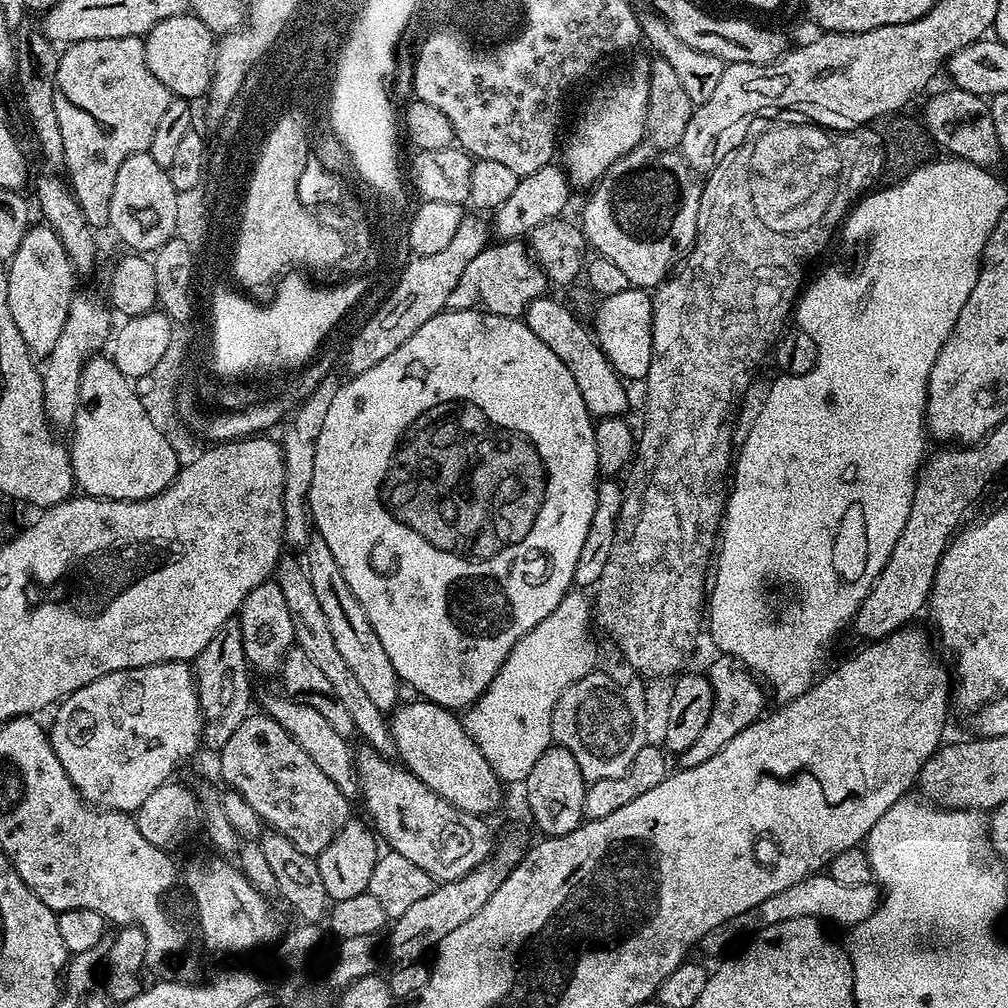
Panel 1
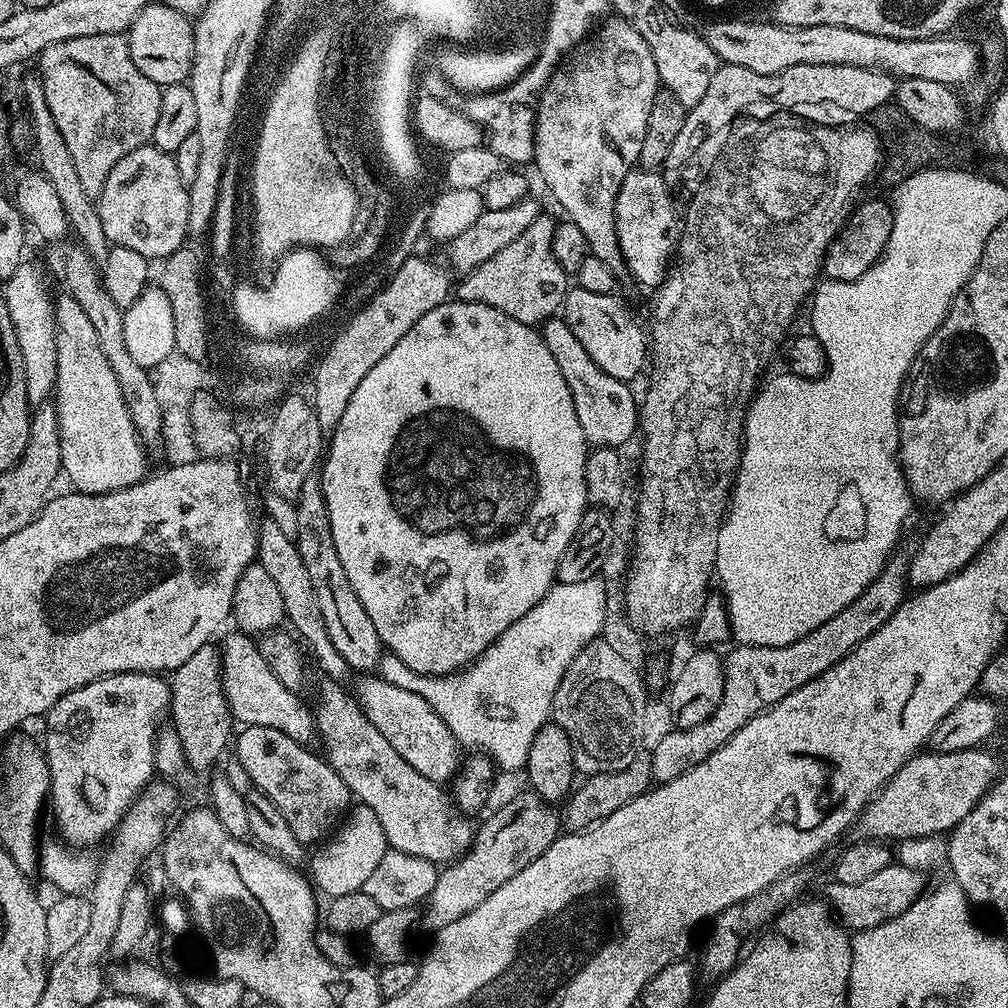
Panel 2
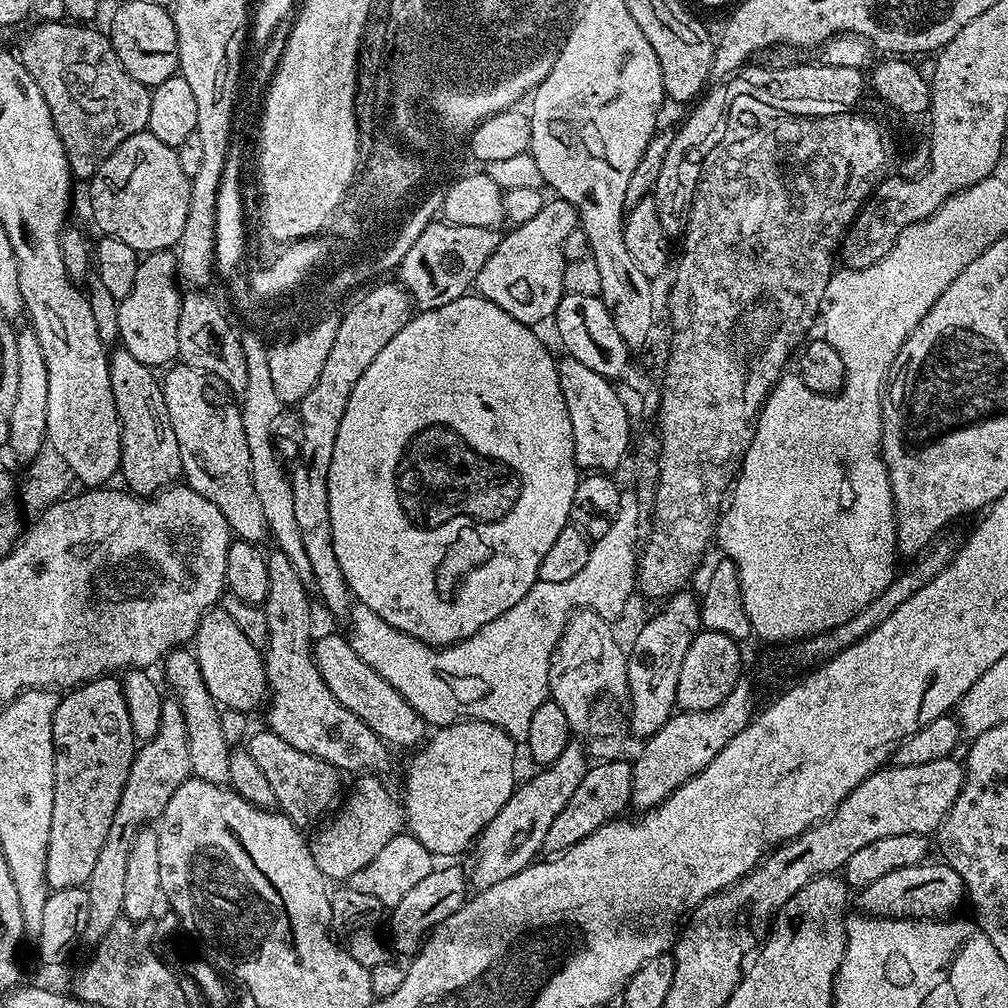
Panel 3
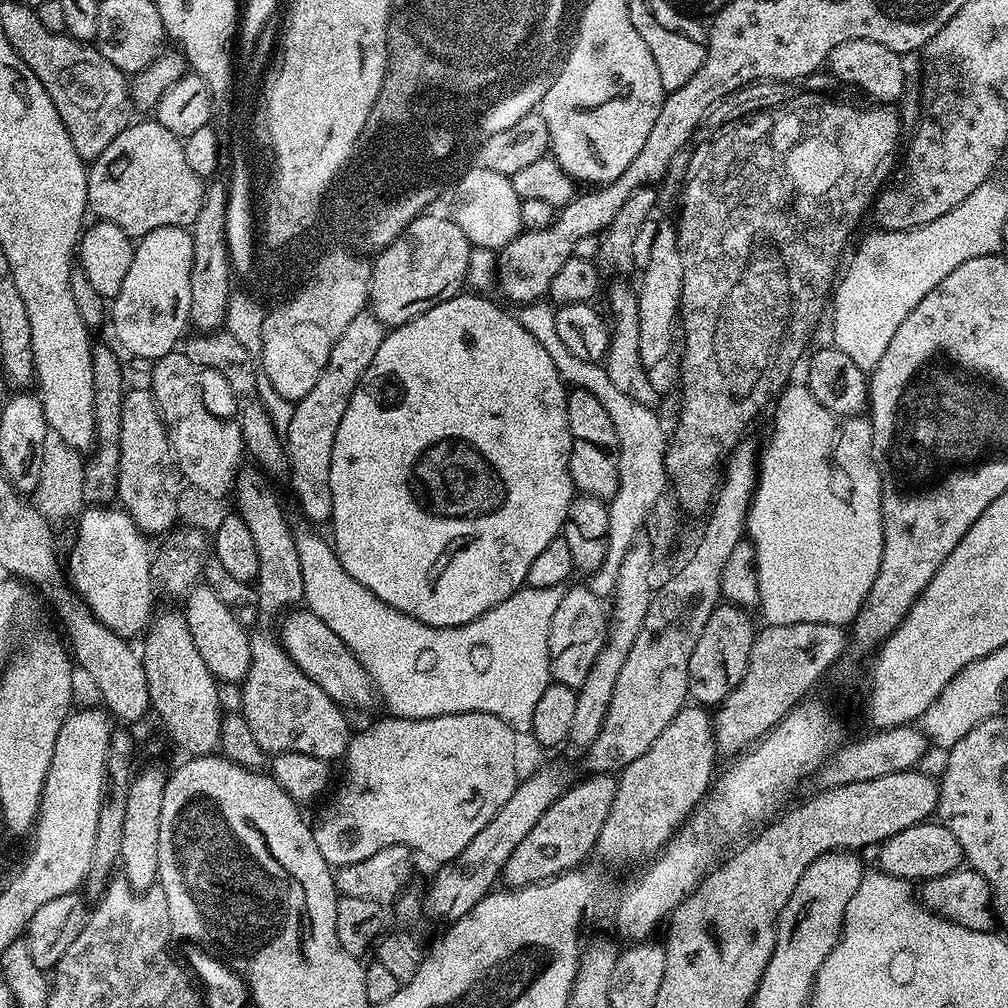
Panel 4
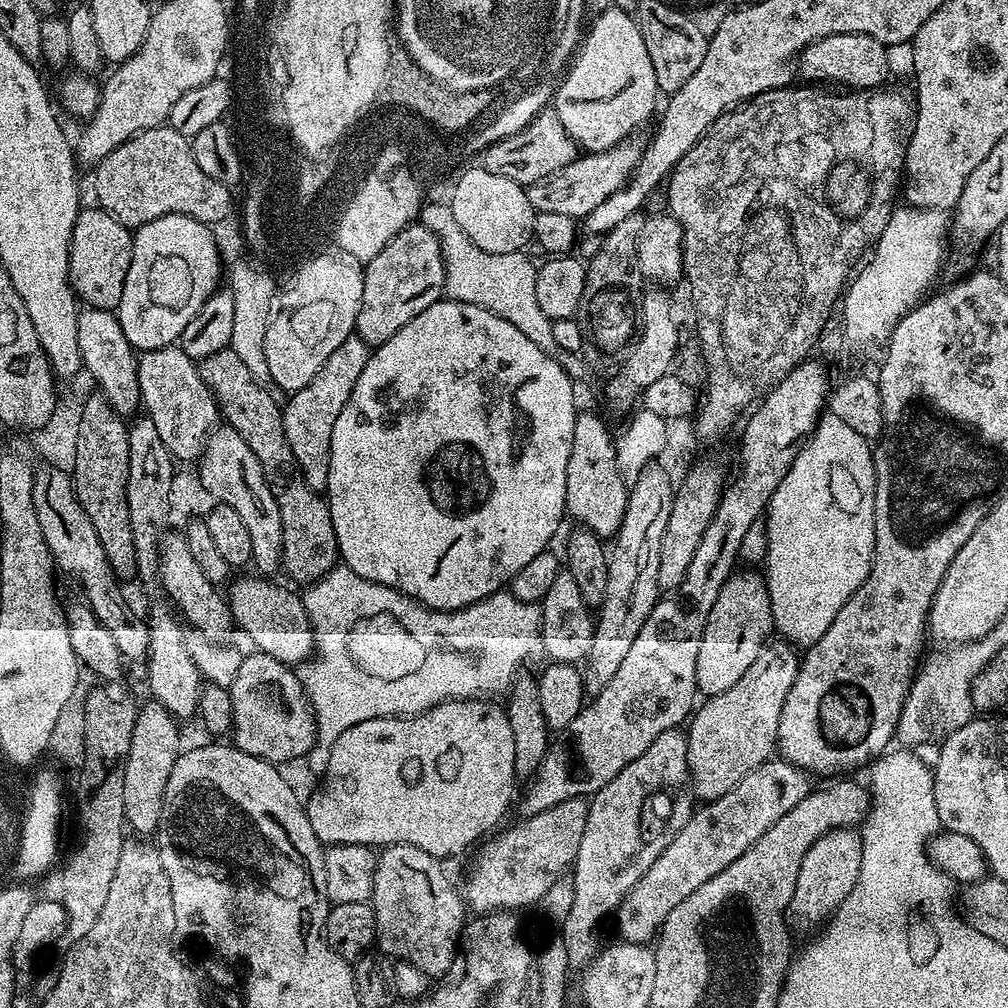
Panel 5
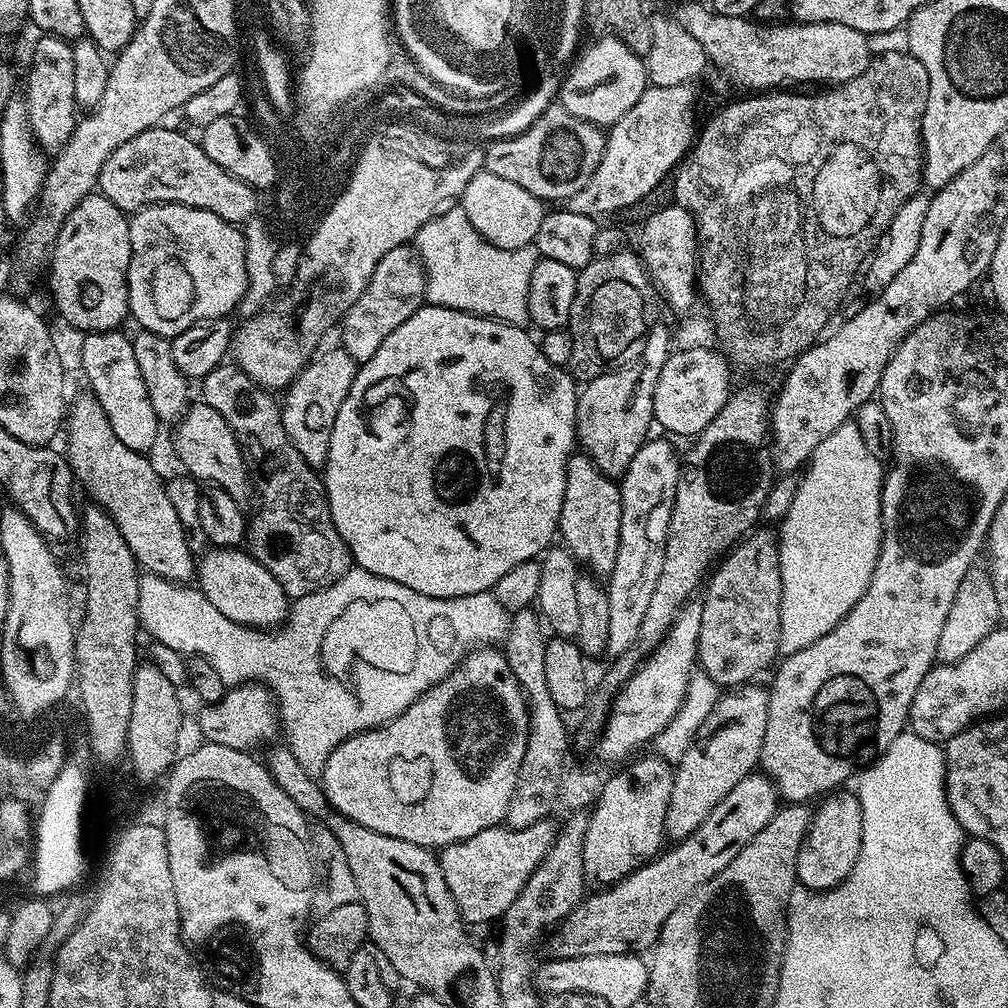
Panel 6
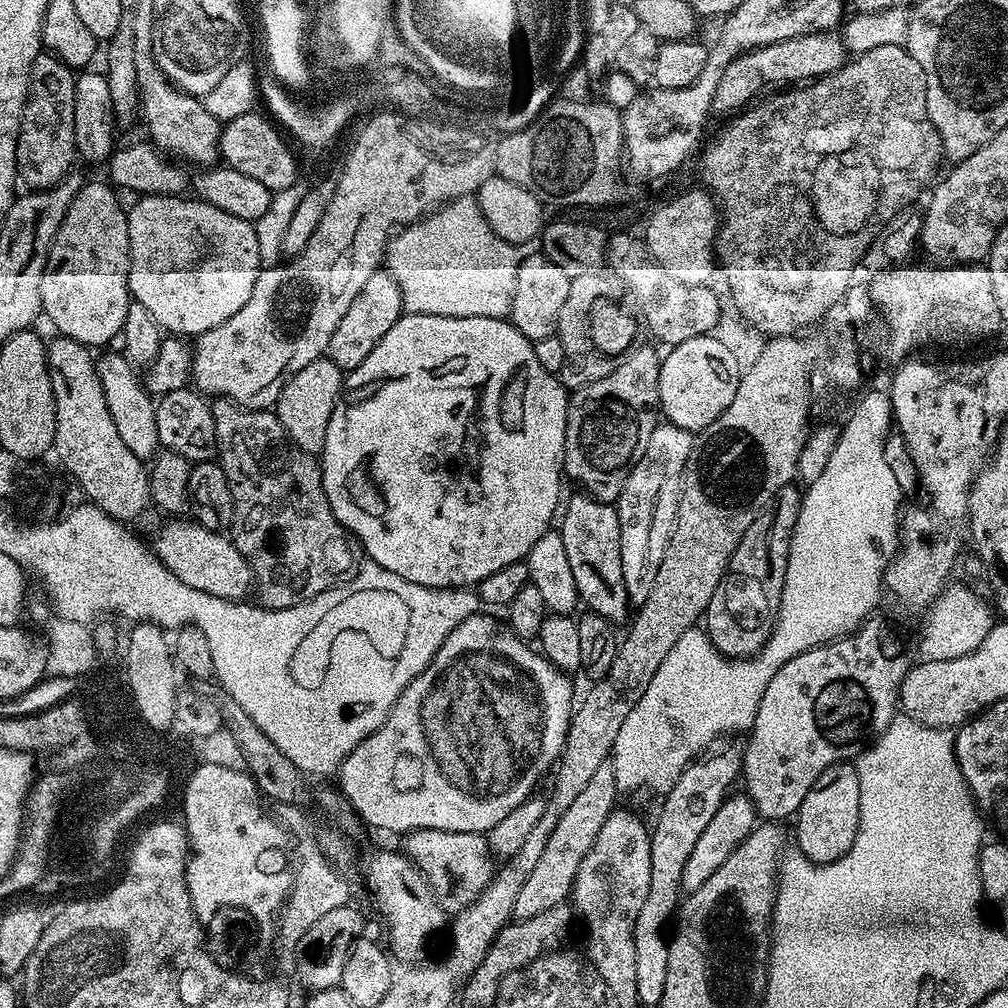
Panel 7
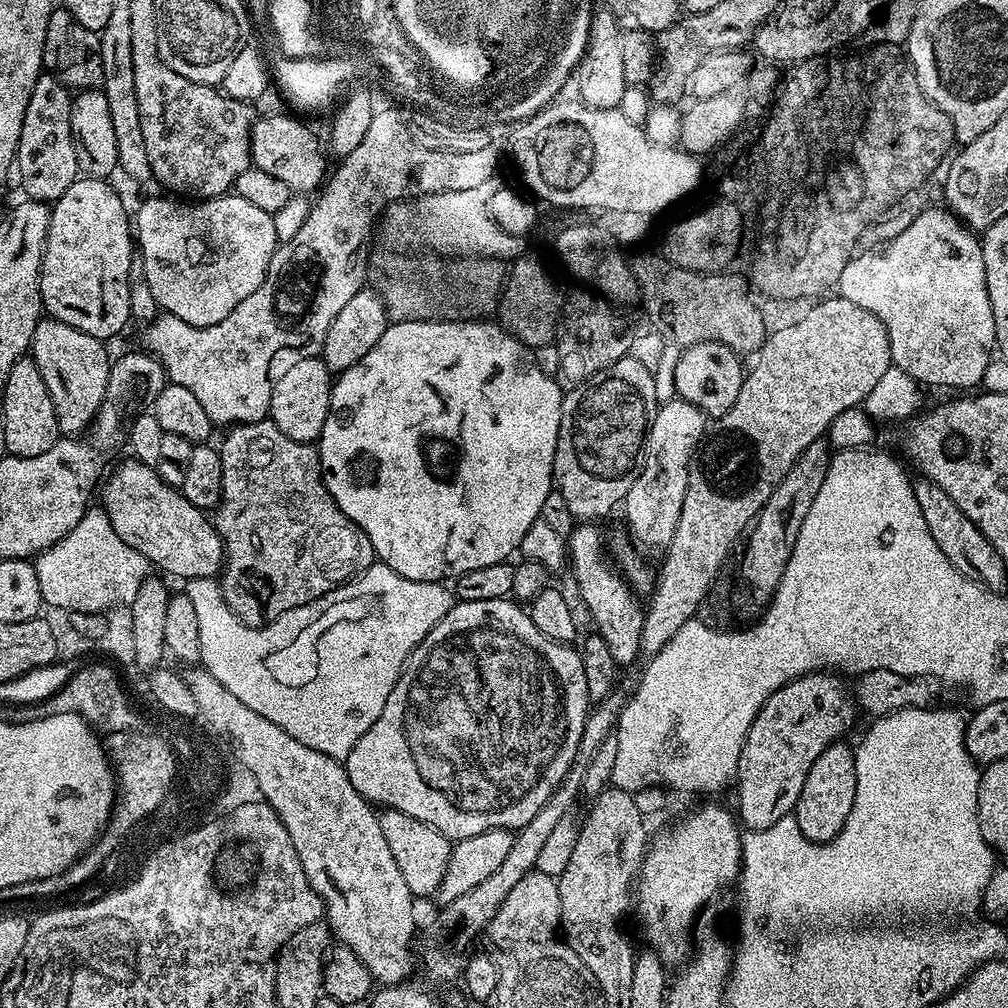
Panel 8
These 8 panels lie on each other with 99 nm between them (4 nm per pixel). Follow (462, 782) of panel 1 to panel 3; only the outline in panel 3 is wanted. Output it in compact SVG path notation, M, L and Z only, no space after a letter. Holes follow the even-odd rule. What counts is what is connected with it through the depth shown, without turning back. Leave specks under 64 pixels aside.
M324 636L321 640L319 637L314 644L314 655L322 674L322 682L330 686L330 694L334 694L334 698L338 698L338 702L346 706L346 710L358 714L358 718L362 718L362 722L366 722L366 726L370 726L370 730L374 730L374 734L378 734L385 744L397 744L400 748L412 750L425 739L426 725L414 706L410 706L410 702L406 702L406 698L402 698L402 694L398 694L398 690L394 690L394 686L390 686L390 682L386 682L382 674L378 674L365 660L358 658L345 637L344 640L340 636Z

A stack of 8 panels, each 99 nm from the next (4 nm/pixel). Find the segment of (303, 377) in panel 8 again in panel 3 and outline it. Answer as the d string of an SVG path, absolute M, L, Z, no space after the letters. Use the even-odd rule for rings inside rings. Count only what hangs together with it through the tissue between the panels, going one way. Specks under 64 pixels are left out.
M376 282L371 285L373 286L372 289L370 287L363 293L363 296L360 301L354 301L352 302L352 305L348 309L348 311L345 311L343 315L340 316L338 320L338 326L337 326L337 334L334 337L334 344L332 345L330 349L330 354L327 355L326 362L323 363L323 369L322 374L318 377L318 382L315 383L314 388L310 390L308 394L306 394L305 397L303 397L300 402L298 403L298 410L300 410L300 434L298 433L298 441L299 441L299 455L295 457L294 464L296 464L296 469L291 469L290 472L290 479L292 481L292 489L294 490L294 519L298 521L298 531L302 533L302 546L306 549L306 558L310 558L310 570L312 571L312 579L311 583L313 585L316 584L316 588L318 591L320 591L320 600L322 603L325 604L326 607L329 608L330 611L333 612L336 616L344 616L347 617L349 615L350 609L353 607L354 604L354 597L351 592L351 590L348 589L348 583L346 582L346 578L342 574L342 566L338 566L338 554L334 554L334 526L330 526L330 494L328 493L328 475L330 474L330 462L334 458L334 442L338 439L338 426L342 426L342 414L346 414L346 402L350 402L350 394L354 394L354 386L358 386L358 378L362 378L362 374L366 374L366 366L370 366L370 362L374 362L374 358L378 358L378 354L382 351L382 346L386 346L386 342L390 342L390 338L394 338L394 334L398 334L398 330L402 330L402 326L406 326L406 322L410 319L412 319L414 315L414 308L412 303L412 297L408 295L407 292L404 291L403 287L399 283L393 282L393 284L378 284L382 282Z

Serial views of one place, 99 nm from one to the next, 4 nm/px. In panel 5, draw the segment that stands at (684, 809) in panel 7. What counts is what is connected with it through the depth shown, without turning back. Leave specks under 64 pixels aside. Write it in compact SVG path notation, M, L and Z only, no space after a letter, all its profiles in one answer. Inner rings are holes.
M776 638L770 640L765 644L762 650L759 651L757 658L754 658L753 665L746 670L745 674L739 678L738 682L730 686L729 690L724 690L722 694L716 696L707 697L700 705L695 709L691 720L689 721L686 730L687 735L687 766L688 766L688 779L690 781L691 791L694 793L695 799L700 802L709 802L722 798L724 794L732 790L734 786L738 786L738 782L742 781L742 778L746 777L746 774L750 774L752 770L761 765L761 763L768 760L775 751L775 743L778 732L778 722L781 720L782 706L786 703L786 694L790 694L790 686L794 686L794 678L798 678L798 670L800 669L801 657L796 656L797 649L793 647L791 643L785 642L783 639Z

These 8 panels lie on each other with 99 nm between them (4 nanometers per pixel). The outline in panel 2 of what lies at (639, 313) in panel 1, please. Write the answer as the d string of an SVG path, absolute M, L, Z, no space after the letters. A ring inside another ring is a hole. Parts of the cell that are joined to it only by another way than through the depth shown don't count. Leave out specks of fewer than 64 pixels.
M569 287L564 296L562 318L578 342L582 342L586 354L590 354L590 358L610 374L610 378L629 382L641 375L640 367L646 364L646 332L640 329L631 310L616 294L594 294L590 290Z

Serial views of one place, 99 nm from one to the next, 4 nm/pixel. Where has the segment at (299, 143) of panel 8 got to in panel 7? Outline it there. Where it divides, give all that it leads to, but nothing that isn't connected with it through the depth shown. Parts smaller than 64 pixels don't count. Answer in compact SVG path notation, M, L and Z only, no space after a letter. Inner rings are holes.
M256 110L247 112L242 118L229 120L221 127L219 159L227 167L238 170L238 174L255 178L272 193L280 194L297 183L298 160L281 129L267 115L259 116L258 113Z

